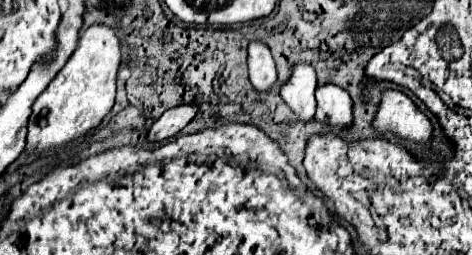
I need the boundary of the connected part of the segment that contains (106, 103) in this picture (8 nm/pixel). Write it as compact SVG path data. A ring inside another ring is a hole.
M92 25L78 41L70 61L56 73L46 91L34 101L28 121L26 145L32 151L62 147L74 139L88 135L110 113L116 95L116 71L120 65L120 41L112 27Z

